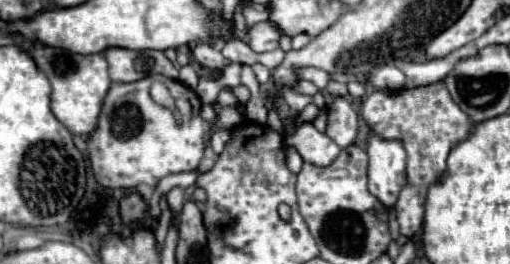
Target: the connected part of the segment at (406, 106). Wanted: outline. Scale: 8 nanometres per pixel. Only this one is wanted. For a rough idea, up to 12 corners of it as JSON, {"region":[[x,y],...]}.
{"region":[[444,82],[374,92],[360,114],[398,138],[408,184],[400,234],[422,228],[428,186],[474,124]]}

